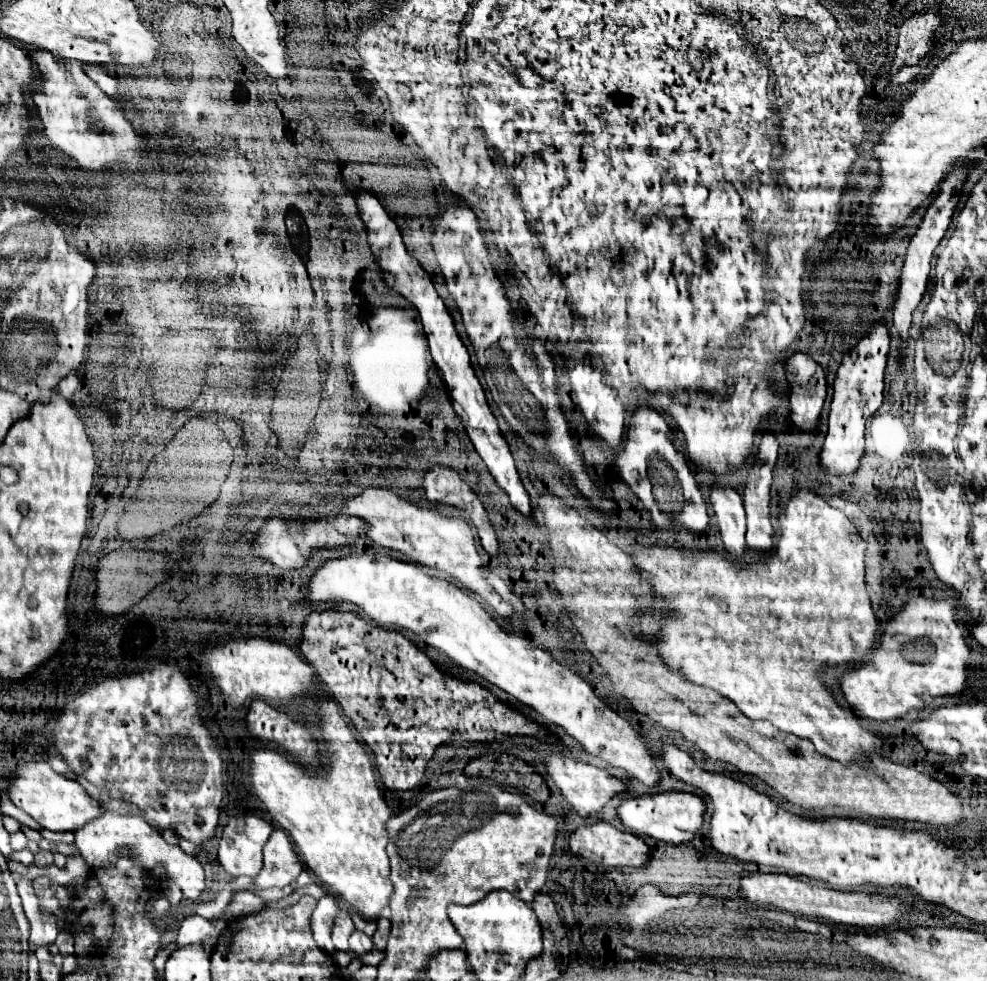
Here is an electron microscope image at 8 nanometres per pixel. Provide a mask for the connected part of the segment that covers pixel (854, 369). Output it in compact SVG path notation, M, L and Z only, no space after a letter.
M877 323L873 331L863 337L855 349L845 353L833 383L833 401L829 413L829 431L819 455L821 469L831 475L849 475L859 469L865 449L865 421L875 415L883 403L883 373L885 357L889 353L889 333L885 323Z

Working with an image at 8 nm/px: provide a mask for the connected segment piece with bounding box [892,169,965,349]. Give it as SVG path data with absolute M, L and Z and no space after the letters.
M955 169L953 173L947 175L947 179L941 183L941 191L939 191L937 199L927 207L921 225L917 227L915 235L911 235L907 257L905 257L905 263L903 263L903 269L901 269L901 277L899 277L899 283L897 283L897 293L895 293L895 303L893 303L892 308L892 326L899 333L901 349L907 345L909 327L912 324L912 313L915 311L915 307L919 305L923 293L925 293L925 281L929 281L929 271L931 271L929 261L933 257L933 251L935 251L937 243L945 235L945 231L949 227L949 221L951 221L951 215L953 215L953 207L949 209L951 193L959 193L963 181L965 181L965 169Z

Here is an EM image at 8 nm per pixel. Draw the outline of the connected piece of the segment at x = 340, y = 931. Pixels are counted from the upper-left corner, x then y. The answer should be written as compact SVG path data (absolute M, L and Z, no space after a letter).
M345 911L345 913L337 913L335 917L335 925L333 925L333 943L335 943L335 949L337 951L349 951L349 935L355 931L355 925L353 925L353 919L351 919L351 913Z

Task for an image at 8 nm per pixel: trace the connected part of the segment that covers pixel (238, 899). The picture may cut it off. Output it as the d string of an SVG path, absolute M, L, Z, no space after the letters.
M239 891L233 897L233 901L231 901L231 913L233 913L233 917L257 913L257 911L261 911L264 907L263 901L259 897L255 897L251 891Z

